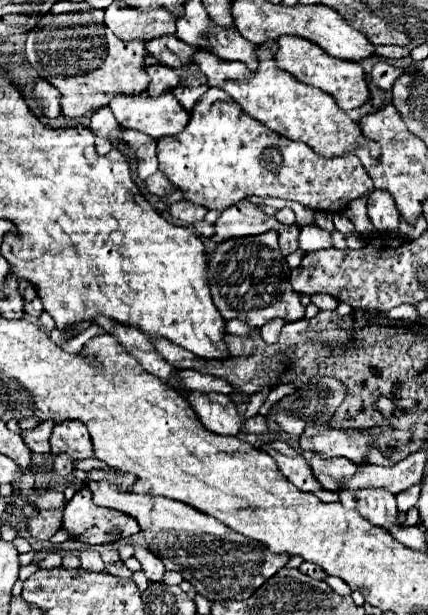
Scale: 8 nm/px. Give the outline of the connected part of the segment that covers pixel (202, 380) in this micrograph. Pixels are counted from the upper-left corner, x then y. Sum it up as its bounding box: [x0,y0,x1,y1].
[178,371,234,395]

